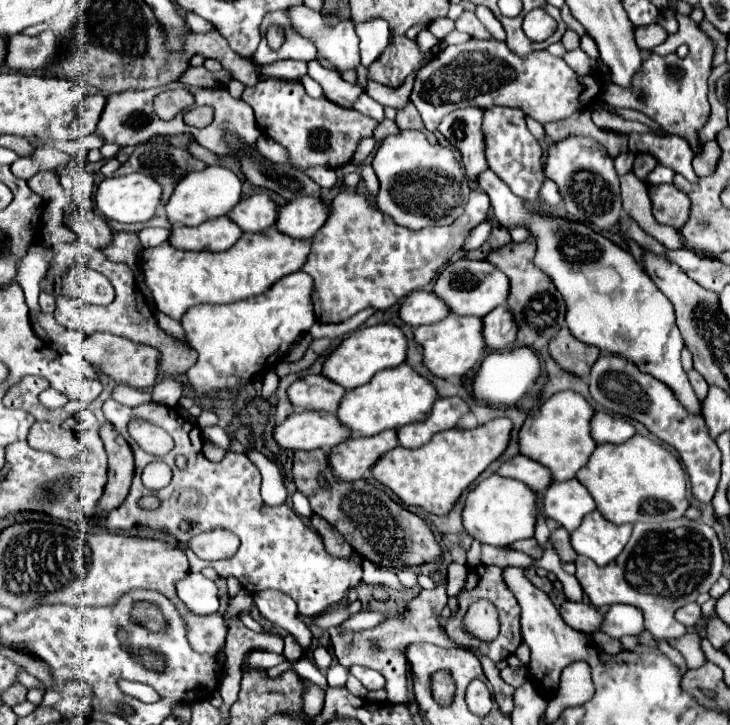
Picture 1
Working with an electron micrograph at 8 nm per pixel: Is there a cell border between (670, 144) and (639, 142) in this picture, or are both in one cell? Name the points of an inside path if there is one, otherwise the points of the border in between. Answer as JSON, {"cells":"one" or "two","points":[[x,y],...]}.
{"cells":"one","points":[[654,145]]}

